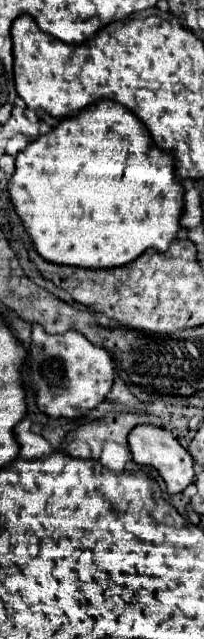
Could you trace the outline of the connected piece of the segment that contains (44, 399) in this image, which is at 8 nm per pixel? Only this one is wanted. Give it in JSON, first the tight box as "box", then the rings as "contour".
{"box":[24,325,114,415],"contour":[[[40,325],[32,329],[30,359],[24,367],[26,387],[38,393],[38,407],[46,415],[84,415],[106,399],[114,385],[114,361],[110,353],[90,343],[80,331],[48,335]]]}

